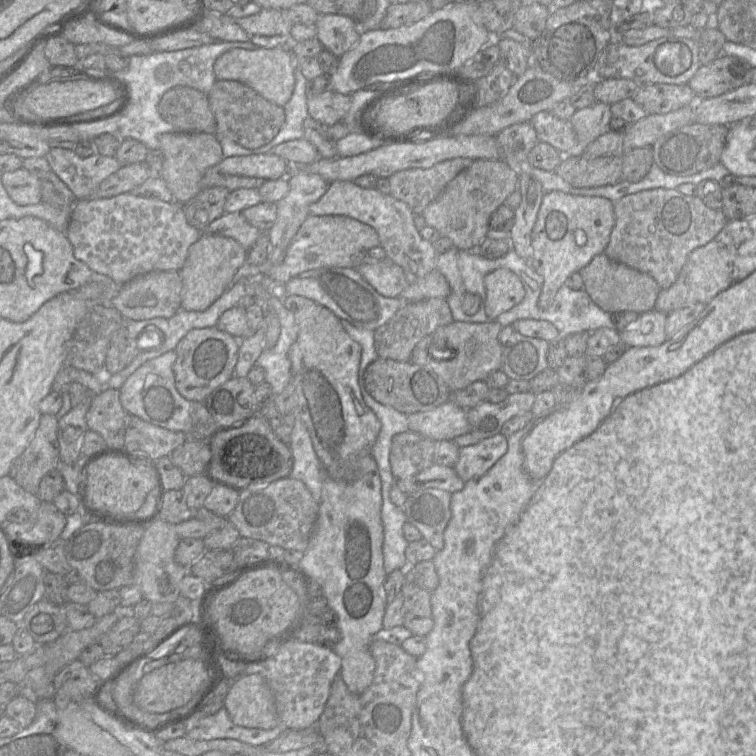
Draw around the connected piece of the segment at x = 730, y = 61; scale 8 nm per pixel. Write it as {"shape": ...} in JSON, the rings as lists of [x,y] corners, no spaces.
{"shape":[[[719,55],[711,63],[702,65],[687,84],[695,92],[697,100],[713,98],[745,85],[746,75],[751,68],[752,66],[749,62],[743,58],[730,55]]]}

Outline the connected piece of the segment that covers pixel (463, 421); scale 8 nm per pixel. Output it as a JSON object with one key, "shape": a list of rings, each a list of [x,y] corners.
{"shape":[[[449,400],[432,410],[409,414],[409,430],[434,441],[452,441],[471,430],[466,410]]]}

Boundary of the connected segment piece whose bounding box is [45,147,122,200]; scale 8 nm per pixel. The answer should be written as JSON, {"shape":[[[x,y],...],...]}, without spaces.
{"shape":[[[52,147],[45,158],[76,200],[87,199],[103,180],[122,167],[115,156],[94,153],[81,158],[73,150],[59,147]]]}

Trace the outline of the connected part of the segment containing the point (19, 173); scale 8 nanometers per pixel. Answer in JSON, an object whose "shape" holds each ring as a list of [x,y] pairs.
{"shape":[[[25,168],[4,172],[1,180],[16,204],[26,206],[41,202],[40,179]]]}

